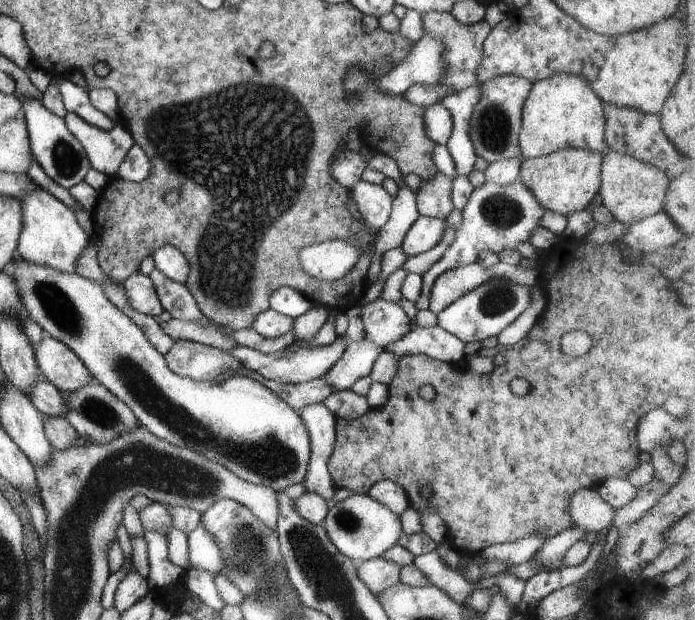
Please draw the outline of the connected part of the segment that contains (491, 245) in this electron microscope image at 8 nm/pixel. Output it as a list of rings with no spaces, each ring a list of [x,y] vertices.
[[[518,178],[511,184],[497,186],[485,181],[481,186],[476,186],[469,195],[467,204],[461,209],[461,224],[454,232],[454,239],[443,256],[425,274],[422,274],[420,294],[414,302],[417,310],[427,309],[429,293],[435,278],[446,270],[459,268],[473,263],[479,252],[491,250],[498,253],[505,248],[513,248],[519,242],[525,242],[529,238],[529,232],[539,224],[539,218],[544,209],[533,198],[531,191]]]

